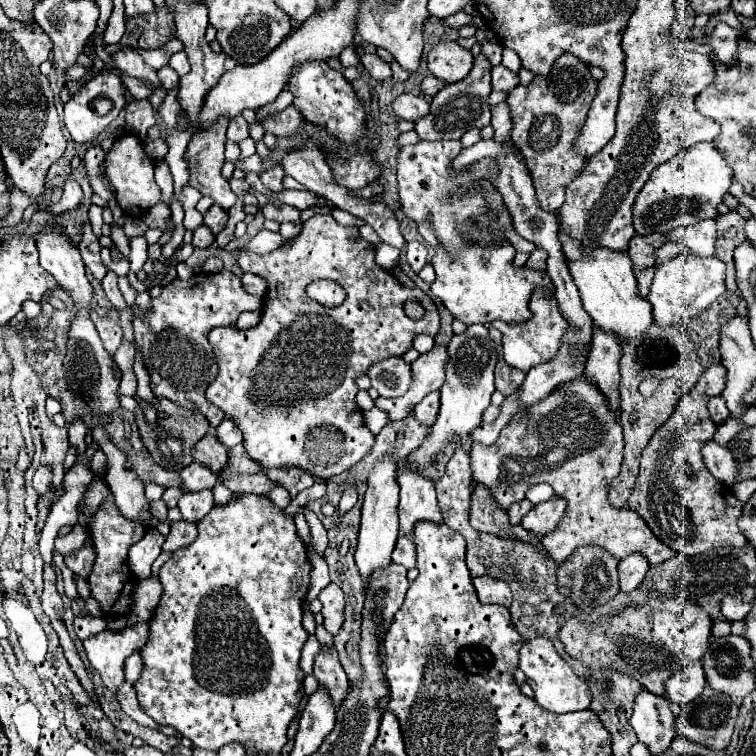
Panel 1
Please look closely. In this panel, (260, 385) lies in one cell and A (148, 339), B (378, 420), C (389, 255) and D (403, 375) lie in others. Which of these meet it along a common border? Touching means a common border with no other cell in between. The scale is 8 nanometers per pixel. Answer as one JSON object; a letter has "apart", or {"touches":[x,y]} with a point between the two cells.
{"A":{"touches":[218,368]},"B":{"touches":[366,427]},"C":{"touches":[377,262]},"D":{"touches":[381,360]}}

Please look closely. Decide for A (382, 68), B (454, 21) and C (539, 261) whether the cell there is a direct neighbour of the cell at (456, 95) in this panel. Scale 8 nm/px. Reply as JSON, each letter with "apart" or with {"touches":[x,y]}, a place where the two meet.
{"A":"apart","B":"apart","C":"apart"}

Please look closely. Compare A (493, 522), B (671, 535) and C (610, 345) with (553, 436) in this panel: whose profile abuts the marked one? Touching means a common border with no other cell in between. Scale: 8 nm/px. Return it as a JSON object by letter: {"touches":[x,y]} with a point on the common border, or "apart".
{"A":{"touches":[491,493]},"B":{"touches":[651,529]},"C":{"touches":[602,392]}}

